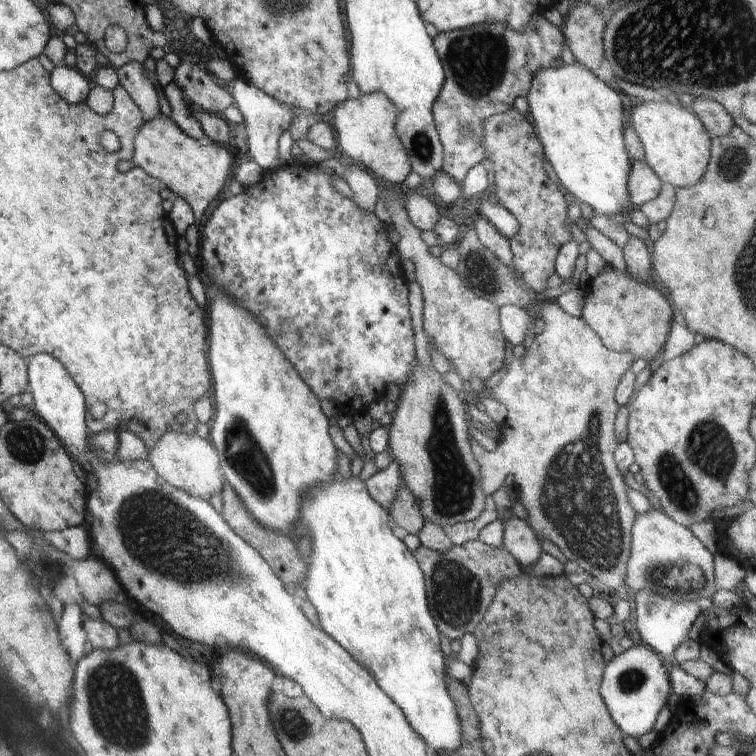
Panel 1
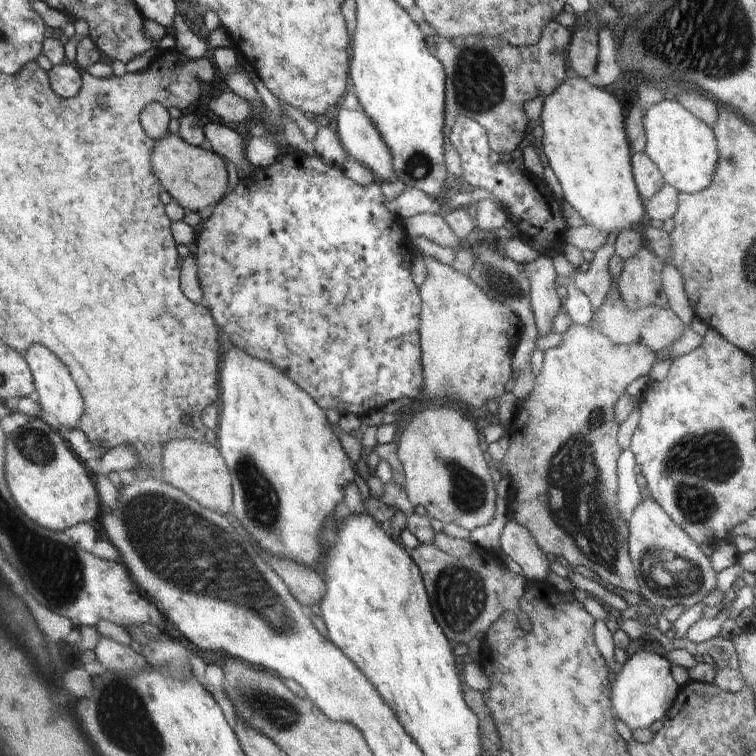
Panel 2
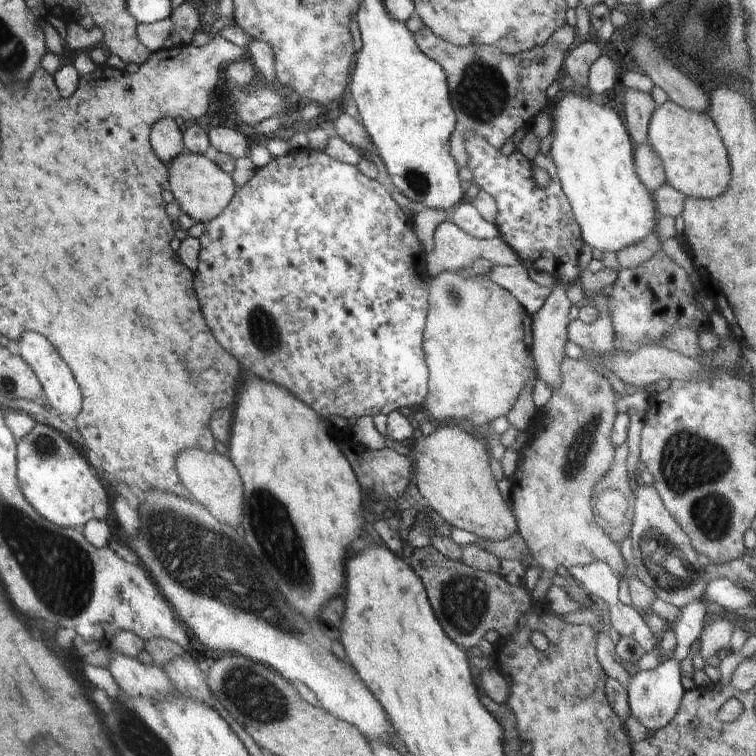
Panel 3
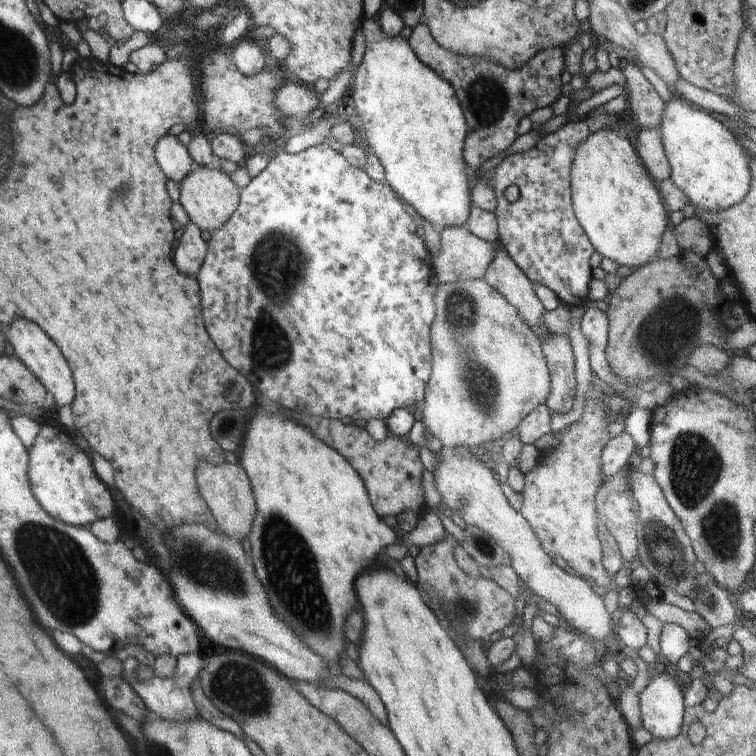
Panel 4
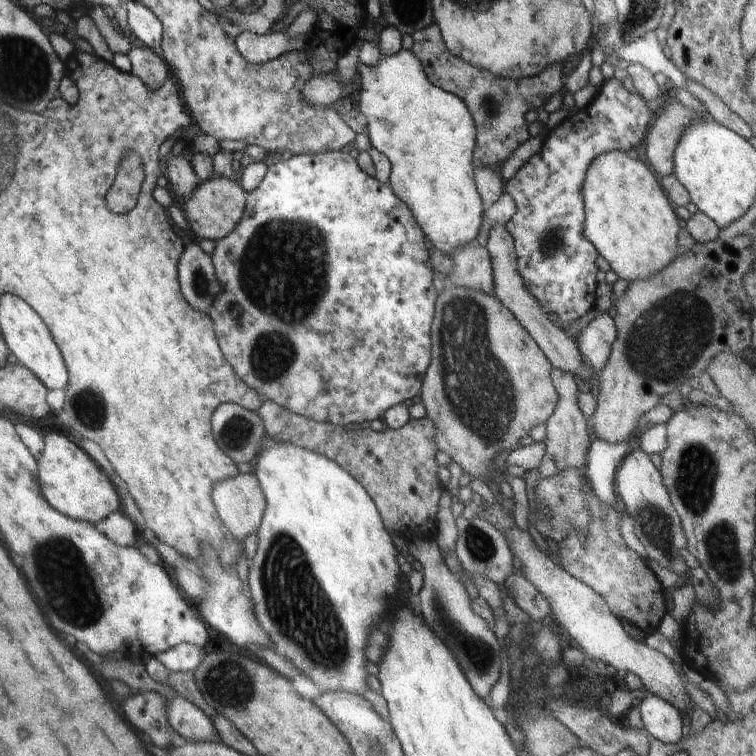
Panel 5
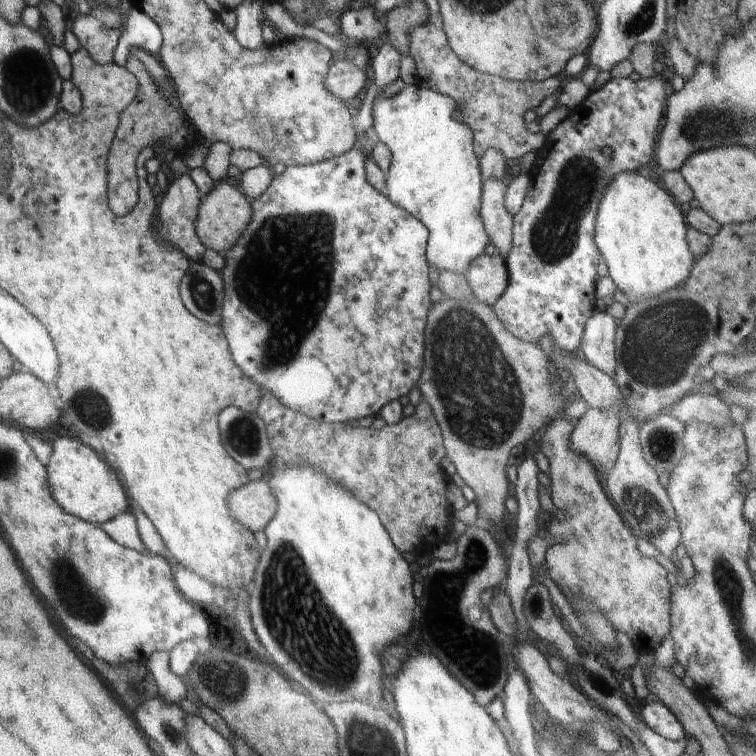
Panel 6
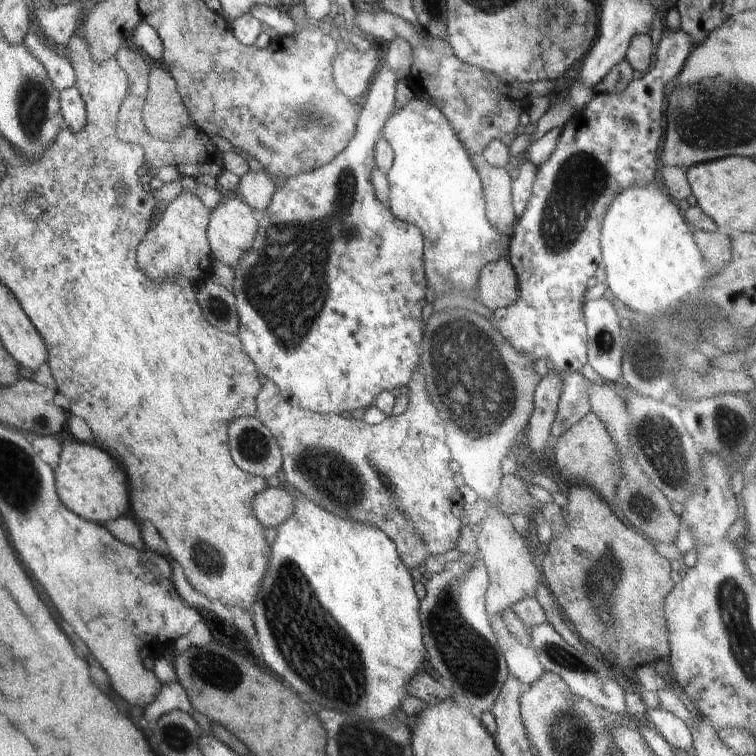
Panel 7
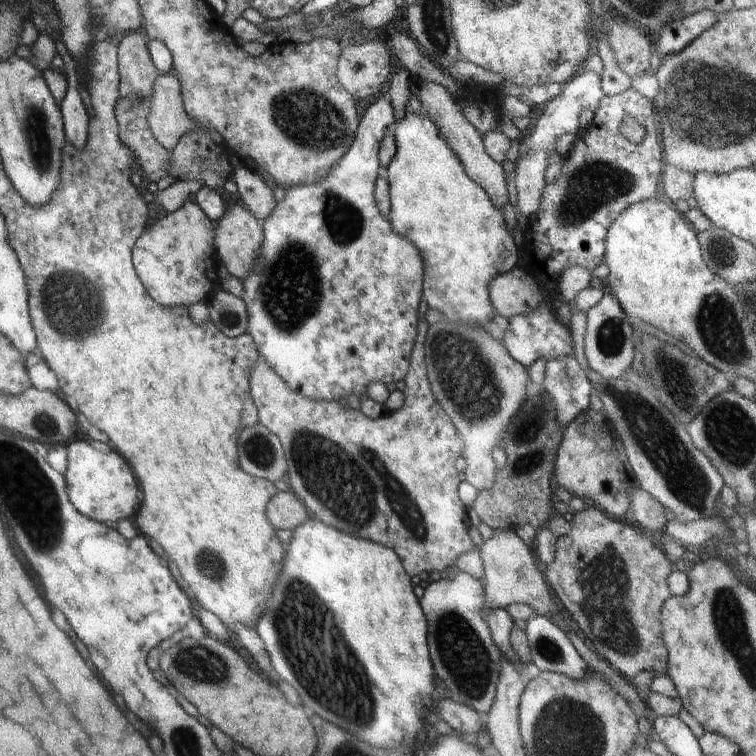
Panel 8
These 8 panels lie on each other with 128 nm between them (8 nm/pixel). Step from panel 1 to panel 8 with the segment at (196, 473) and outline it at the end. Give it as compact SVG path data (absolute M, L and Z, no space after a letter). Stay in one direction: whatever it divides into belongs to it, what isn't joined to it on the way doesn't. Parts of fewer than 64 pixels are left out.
M278 491L266 506L266 518L274 528L298 528L308 520L308 512L304 503L296 498L295 493Z

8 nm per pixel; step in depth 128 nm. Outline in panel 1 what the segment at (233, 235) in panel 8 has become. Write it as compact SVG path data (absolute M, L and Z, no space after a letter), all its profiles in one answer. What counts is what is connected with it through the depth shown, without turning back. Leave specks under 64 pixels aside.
M160 114L158 118L144 122L138 128L134 138L132 164L140 166L161 183L164 182L162 186L172 190L178 198L186 200L194 211L194 224L198 226L210 202L223 194L221 190L232 166L232 156L226 146L220 143L200 144L198 140L184 134L171 118Z

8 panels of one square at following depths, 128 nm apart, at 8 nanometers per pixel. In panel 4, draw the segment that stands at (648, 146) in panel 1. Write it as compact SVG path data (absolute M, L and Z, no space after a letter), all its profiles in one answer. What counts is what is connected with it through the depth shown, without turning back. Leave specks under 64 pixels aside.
M670 100L665 104L657 130L671 166L670 179L684 192L689 202L708 210L720 210L742 202L752 180L749 156L731 131L710 112L684 100Z

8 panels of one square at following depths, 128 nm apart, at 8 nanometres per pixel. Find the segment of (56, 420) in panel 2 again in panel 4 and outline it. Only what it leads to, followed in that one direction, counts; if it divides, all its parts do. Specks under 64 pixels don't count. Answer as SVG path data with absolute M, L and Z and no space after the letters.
M16 320L16 324L8 324L8 327L10 336L8 341L12 344L17 357L21 361L24 360L24 364L28 364L28 368L32 368L32 372L36 372L40 380L44 380L44 384L48 384L48 392L52 394L58 406L70 406L74 402L76 388L74 388L70 366L62 356L62 352L58 350L58 346L34 322Z

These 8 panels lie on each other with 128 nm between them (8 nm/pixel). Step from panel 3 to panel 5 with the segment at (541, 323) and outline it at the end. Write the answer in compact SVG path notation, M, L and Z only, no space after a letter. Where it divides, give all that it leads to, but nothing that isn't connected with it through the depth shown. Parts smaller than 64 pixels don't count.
M552 367L551 379L556 392L558 392L558 406L556 406L554 414L545 422L546 438L544 438L544 444L546 444L546 454L552 457L560 472L564 472L566 468L576 468L582 476L585 476L586 452L588 452L590 444L593 444L593 440L588 436L590 422L582 414L576 400L579 394L576 376Z

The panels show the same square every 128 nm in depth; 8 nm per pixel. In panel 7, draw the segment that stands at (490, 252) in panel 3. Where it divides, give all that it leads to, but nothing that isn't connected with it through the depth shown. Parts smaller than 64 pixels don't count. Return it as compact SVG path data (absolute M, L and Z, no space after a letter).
M498 260L480 268L478 294L482 304L491 311L514 304L518 292L518 276L509 261Z

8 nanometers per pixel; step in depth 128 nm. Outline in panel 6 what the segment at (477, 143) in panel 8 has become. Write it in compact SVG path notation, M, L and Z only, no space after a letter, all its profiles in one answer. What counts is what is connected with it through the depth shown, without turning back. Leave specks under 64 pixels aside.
M496 178L483 181L481 194L481 217L483 226L490 238L490 244L501 257L508 256L512 248L513 215L504 206L508 186Z

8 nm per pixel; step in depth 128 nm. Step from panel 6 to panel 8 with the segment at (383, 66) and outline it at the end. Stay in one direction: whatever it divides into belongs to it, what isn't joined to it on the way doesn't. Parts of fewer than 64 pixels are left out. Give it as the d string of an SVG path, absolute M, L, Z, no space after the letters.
M385 96L378 98L364 112L352 146L340 158L340 162L328 172L328 176L313 184L291 185L290 188L285 189L284 198L277 201L272 214L262 223L264 240L260 244L260 254L258 254L256 264L252 266L250 274L242 280L242 286L244 286L242 300L248 309L247 333L258 344L259 356L262 356L274 368L274 372L286 382L286 386L290 390L294 390L294 392L310 398L310 400L316 400L316 402L322 402L322 400L338 402L340 398L346 398L350 394L360 394L368 388L370 382L382 382L385 385L390 384L390 382L398 382L398 380L403 380L408 370L410 354L414 348L414 339L416 338L418 305L423 298L423 260L418 248L406 236L392 230L390 221L380 214L375 199L375 184L378 178L378 168L380 167L380 143L387 129L391 128L395 121L396 116L394 116L390 100Z

